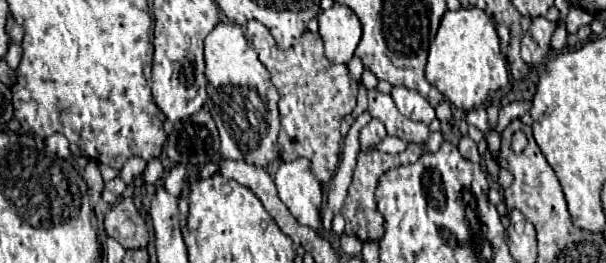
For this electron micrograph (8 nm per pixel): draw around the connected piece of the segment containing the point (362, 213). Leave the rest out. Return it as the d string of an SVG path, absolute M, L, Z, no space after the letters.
M372 150L368 154L360 152L358 166L354 170L354 178L352 178L352 184L348 188L346 202L342 206L342 214L344 214L344 220L346 220L346 234L358 236L362 242L380 240L384 236L384 218L376 208L376 188L378 188L380 178L390 168L396 168L396 166L400 166L400 158L394 156L394 154L386 154L386 152L378 152L378 150Z

